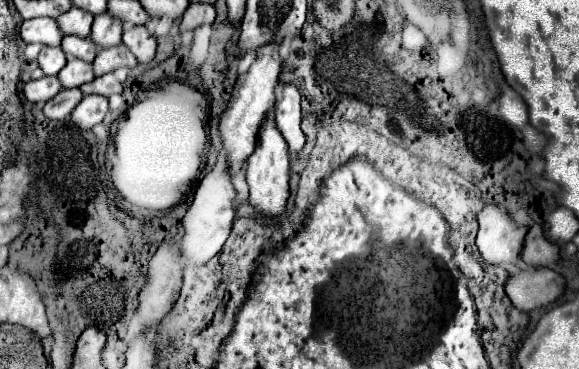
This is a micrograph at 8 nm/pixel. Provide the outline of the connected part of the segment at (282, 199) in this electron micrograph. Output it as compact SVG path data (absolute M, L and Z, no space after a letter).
M272 112L268 114L268 118L264 120L260 134L258 134L258 146L252 152L252 156L248 158L248 166L246 166L246 182L250 186L250 198L248 204L258 210L264 216L276 218L282 216L286 210L286 202L290 198L290 188L288 188L288 166L290 166L290 158L288 158L288 146L286 140L282 138L280 130L274 126L272 122Z

